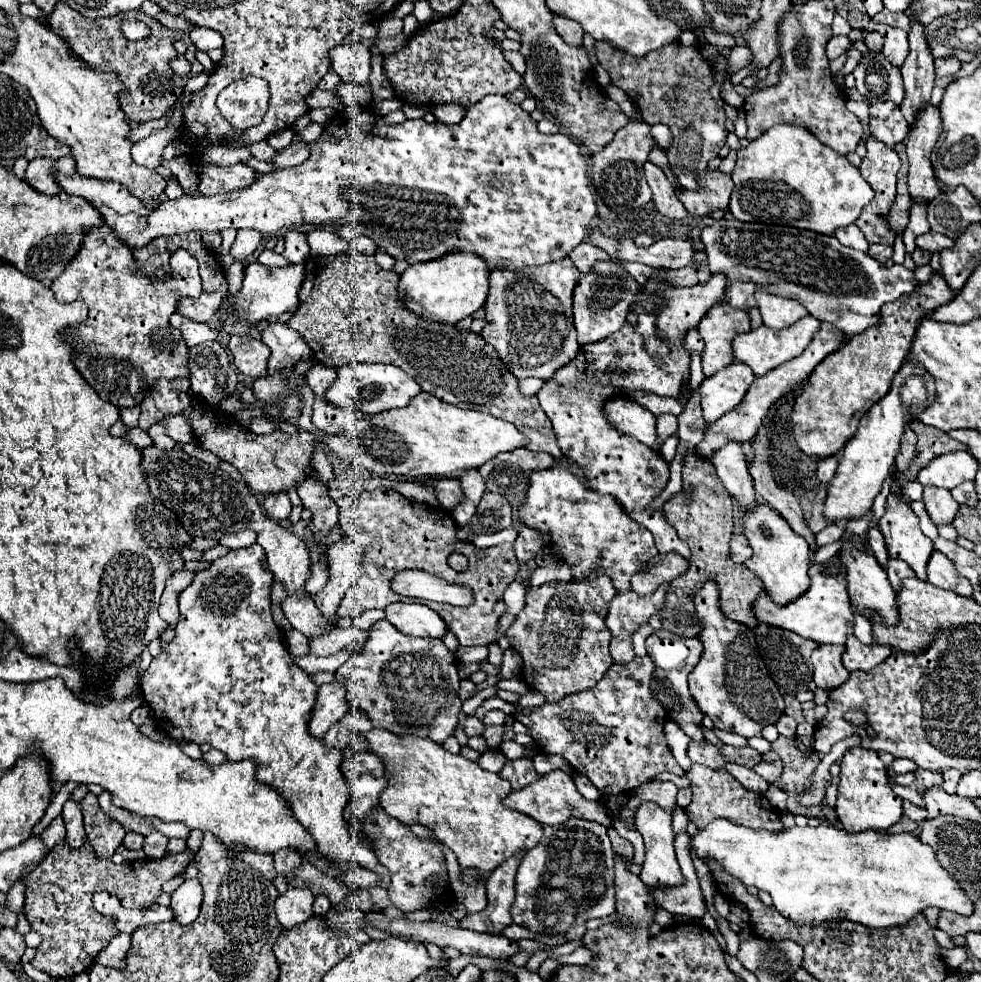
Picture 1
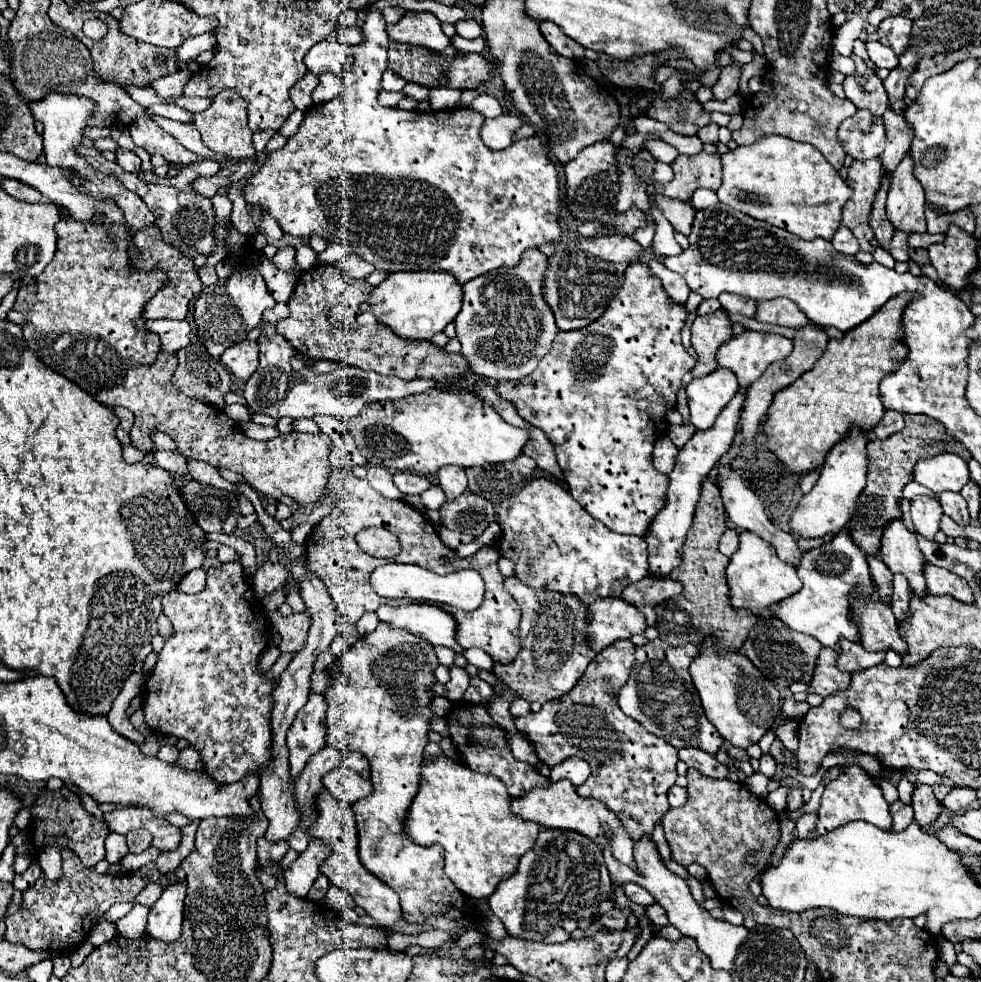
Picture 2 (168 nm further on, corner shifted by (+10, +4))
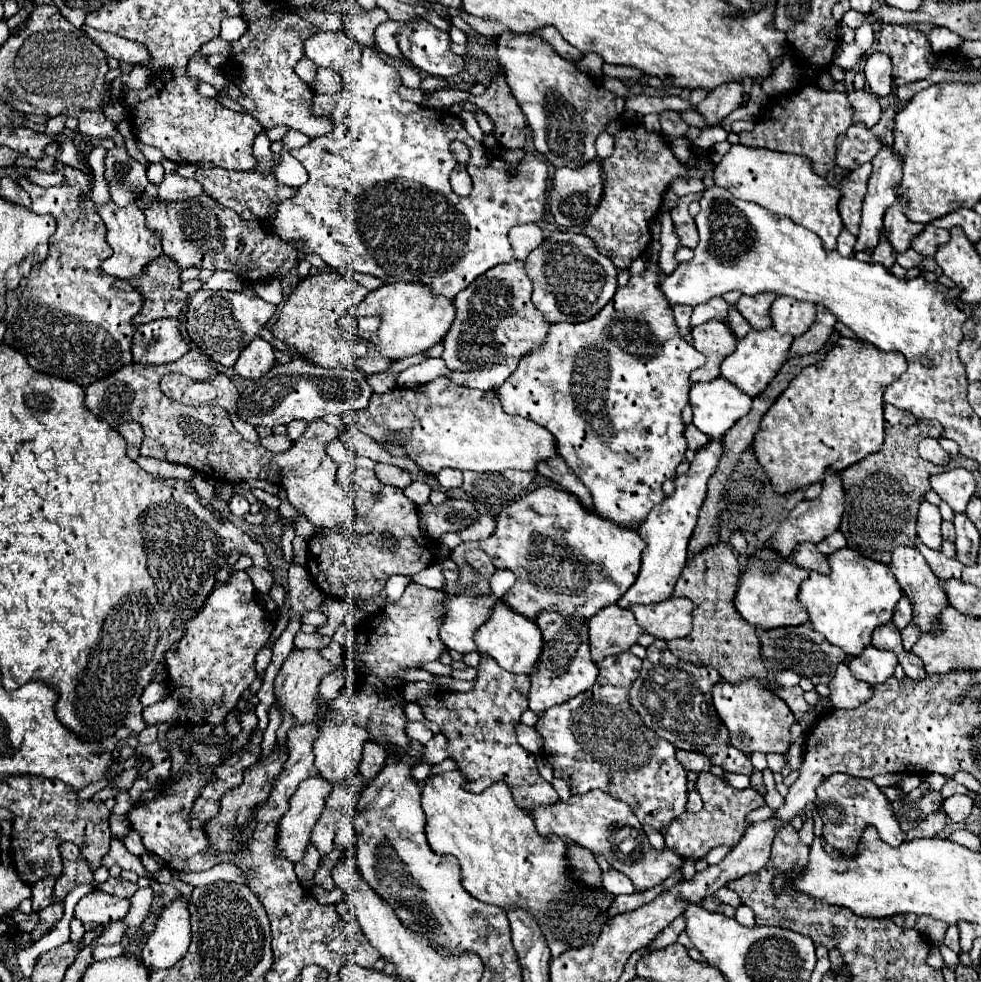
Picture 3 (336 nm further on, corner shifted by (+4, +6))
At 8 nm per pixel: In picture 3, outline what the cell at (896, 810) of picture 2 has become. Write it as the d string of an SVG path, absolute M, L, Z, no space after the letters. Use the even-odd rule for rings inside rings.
M920 779L920 785L914 791L892 801L892 809L894 809L896 821L900 823L900 829L906 833L914 829L928 815L940 811L942 803L944 803L942 793L932 791L926 779Z

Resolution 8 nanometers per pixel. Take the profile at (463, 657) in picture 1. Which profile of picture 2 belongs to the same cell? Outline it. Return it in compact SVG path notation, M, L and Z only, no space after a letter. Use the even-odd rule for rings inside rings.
M382 605L376 611L378 619L388 623L390 627L406 629L412 635L418 635L432 645L452 647L456 654L462 654L462 647L456 645L456 621L452 615L434 605Z

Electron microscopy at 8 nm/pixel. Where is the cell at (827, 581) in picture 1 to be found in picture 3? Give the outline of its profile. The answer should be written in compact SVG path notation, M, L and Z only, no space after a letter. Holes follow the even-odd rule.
M850 549L836 551L834 555L828 557L828 563L832 567L832 573L830 575L820 575L820 573L812 571L810 577L800 587L800 599L802 599L802 605L808 609L812 627L818 633L822 633L832 645L838 645L848 655L856 657L870 645L872 631L876 627L886 625L886 623L892 621L892 615L896 611L896 603L902 597L902 587L896 581L896 577L892 575L890 567L886 567L882 563L874 563L874 561L870 561L862 555L858 555L856 551L850 551Z

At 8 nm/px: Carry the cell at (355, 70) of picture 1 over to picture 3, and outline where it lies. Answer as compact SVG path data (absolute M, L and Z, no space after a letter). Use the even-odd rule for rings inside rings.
M318 31L304 41L306 57L310 57L318 67L328 67L340 71L350 63L358 63L360 45L346 31Z

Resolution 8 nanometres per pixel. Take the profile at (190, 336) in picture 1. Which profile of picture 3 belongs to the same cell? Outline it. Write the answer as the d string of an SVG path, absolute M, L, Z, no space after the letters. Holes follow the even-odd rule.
M158 319L144 325L138 325L132 335L132 359L136 365L166 365L178 361L184 353L188 353L188 345L184 343L178 331L178 319Z

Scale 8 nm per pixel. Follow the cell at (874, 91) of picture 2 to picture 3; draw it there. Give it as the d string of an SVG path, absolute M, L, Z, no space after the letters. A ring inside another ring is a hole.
M850 91L848 101L854 109L852 123L862 123L866 127L874 127L880 121L880 113L882 113L880 101L874 99L874 95L870 95L868 91Z

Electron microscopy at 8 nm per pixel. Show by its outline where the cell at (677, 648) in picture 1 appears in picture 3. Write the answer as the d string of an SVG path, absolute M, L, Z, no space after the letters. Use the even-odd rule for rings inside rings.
M654 641L646 649L646 653L648 655L642 663L640 677L634 681L634 687L630 691L630 703L642 715L644 723L662 739L674 743L676 749L704 753L712 765L718 765L730 773L742 773L750 777L754 773L754 767L748 755L728 745L728 729L720 721L712 703L712 687L722 679L718 671L678 659L662 641Z

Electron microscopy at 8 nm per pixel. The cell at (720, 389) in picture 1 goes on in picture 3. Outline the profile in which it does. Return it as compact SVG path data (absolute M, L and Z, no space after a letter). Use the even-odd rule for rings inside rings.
M718 377L710 383L690 387L692 423L710 439L720 439L740 417L750 411L752 399L742 395L732 383Z

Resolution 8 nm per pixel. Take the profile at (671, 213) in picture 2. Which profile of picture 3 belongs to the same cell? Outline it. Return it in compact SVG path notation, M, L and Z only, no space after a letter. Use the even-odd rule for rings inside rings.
M686 195L684 199L680 199L678 207L672 209L672 221L674 221L674 229L676 229L676 235L680 239L680 245L682 247L690 247L694 249L696 243L698 243L698 231L694 227L694 219L690 217L688 213L688 205L694 201L692 195Z

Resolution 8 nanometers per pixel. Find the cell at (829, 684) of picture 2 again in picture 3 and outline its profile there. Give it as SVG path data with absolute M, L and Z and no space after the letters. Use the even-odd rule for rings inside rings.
M842 663L842 667L838 667L838 671L830 679L828 687L832 691L830 701L836 709L854 709L872 697L872 687L868 683L862 683L860 679L856 679L850 673L846 663Z

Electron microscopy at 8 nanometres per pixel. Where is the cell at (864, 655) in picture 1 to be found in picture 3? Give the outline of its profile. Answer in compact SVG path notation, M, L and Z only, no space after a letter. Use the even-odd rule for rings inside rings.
M872 645L866 647L866 651L862 651L862 655L852 657L848 663L852 675L870 685L880 685L888 677L892 677L896 665L898 665L898 659L894 653L878 651Z

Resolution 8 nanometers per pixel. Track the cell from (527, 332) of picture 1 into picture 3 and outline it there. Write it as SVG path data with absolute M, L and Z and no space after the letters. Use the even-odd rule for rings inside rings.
M512 261L512 263L502 263L498 267L492 267L490 271L480 275L474 283L470 283L470 287L466 287L466 291L460 291L460 295L452 301L454 309L456 309L454 323L442 339L442 343L444 343L442 359L444 359L446 367L450 371L484 369L484 367L492 367L494 363L498 363L506 357L520 359L522 355L526 355L526 351L530 351L530 347L536 347L538 343L542 343L550 325L542 319L542 313L532 305L530 291L532 291L532 283L530 283L530 279L526 279L524 261Z

